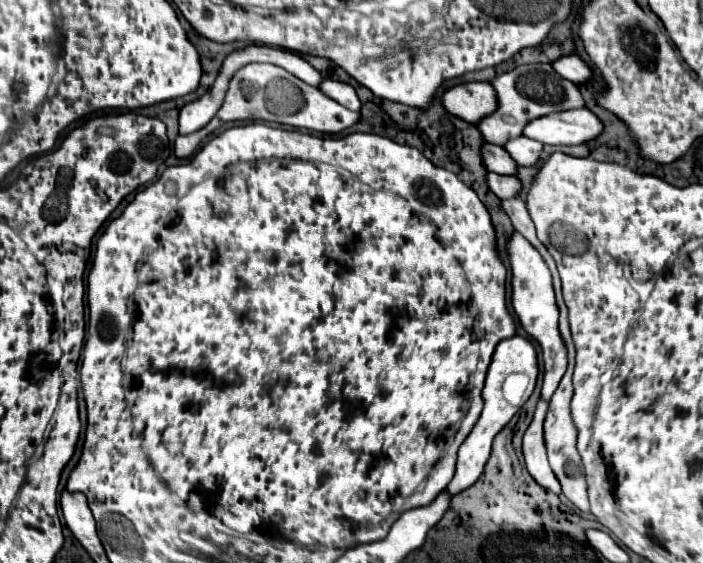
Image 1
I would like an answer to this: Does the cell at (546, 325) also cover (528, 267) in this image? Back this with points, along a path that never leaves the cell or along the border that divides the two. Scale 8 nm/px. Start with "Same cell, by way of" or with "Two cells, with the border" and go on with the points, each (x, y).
Same cell, by way of (542, 320)

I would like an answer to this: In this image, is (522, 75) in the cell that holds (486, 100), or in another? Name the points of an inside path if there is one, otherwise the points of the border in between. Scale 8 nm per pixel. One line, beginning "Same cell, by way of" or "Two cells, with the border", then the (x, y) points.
Two cells, with the border (475, 125), (481, 121), (481, 118), (485, 118), (486, 115), (492, 114), (497, 109), (497, 95), (489, 83)

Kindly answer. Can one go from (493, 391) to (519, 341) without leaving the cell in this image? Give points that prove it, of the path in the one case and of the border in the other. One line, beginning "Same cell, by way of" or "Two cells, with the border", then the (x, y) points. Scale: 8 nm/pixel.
Same cell, by way of (494, 375)

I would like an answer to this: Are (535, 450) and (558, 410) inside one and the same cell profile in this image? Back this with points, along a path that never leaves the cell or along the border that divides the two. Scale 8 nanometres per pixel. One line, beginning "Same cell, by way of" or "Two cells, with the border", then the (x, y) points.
Two cells, with the border (548, 403), (547, 415), (543, 424), (543, 438), (549, 464), (561, 485), (562, 493)

